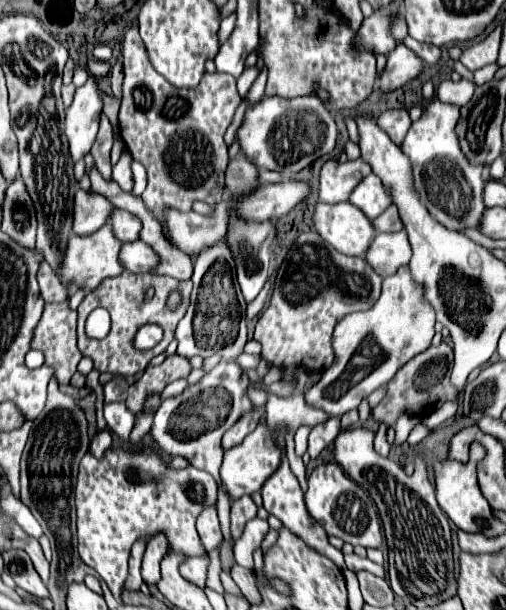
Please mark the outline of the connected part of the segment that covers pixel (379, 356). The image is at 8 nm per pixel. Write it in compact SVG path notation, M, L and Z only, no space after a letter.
M401 267L397 275L385 277L381 297L369 311L349 313L335 325L335 361L323 373L319 383L307 391L307 405L319 407L331 417L341 417L343 413L357 409L369 393L389 383L399 367L431 347L431 339L435 335L433 325L433 305L425 299L423 287L411 277L409 267Z

